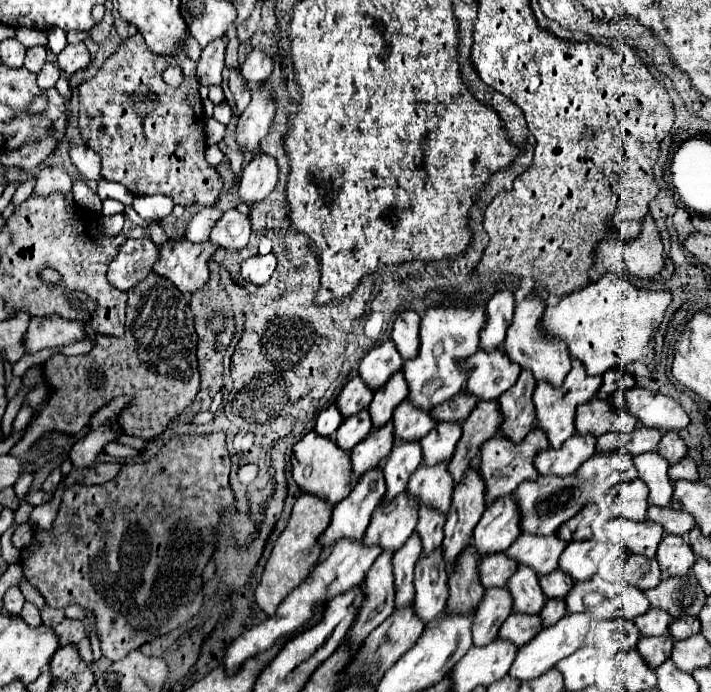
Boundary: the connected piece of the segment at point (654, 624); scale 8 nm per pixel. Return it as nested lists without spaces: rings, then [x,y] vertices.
[[[651,607],[645,615],[639,615],[633,621],[639,627],[639,631],[641,631],[643,637],[659,637],[659,635],[667,635],[671,617],[669,617],[667,611]]]

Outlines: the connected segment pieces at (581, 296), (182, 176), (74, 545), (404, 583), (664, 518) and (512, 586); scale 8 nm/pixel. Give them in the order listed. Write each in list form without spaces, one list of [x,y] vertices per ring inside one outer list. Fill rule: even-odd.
[[[605,273],[585,289],[573,291],[553,307],[545,309],[543,329],[553,339],[563,339],[571,357],[579,359],[589,375],[601,375],[619,363],[651,363],[653,335],[671,303],[671,291],[649,291],[635,287],[627,277]]]
[[[133,35],[127,41],[121,43],[121,47],[105,59],[103,67],[99,69],[97,77],[79,85],[79,117],[77,125],[81,131],[81,139],[87,147],[97,151],[103,161],[101,175],[107,181],[117,181],[125,185],[133,195],[155,195],[163,193],[173,197],[177,205],[191,207],[191,205],[203,205],[213,207],[219,191],[223,187],[223,179],[205,161],[205,115],[203,115],[203,103],[199,97],[199,79],[195,75],[197,67],[195,61],[189,59],[185,53],[171,55],[169,59],[157,59],[147,47],[141,35]],[[169,65],[179,65],[183,69],[185,81],[181,87],[171,89],[163,77],[161,71]]]
[[[211,433],[211,435],[177,435],[171,441],[167,441],[161,451],[147,463],[127,463],[121,467],[119,475],[105,483],[105,485],[77,485],[65,489],[63,493],[63,501],[61,501],[61,509],[59,515],[53,523],[51,531],[37,531],[35,539],[41,543],[39,549],[35,549],[25,563],[25,577],[29,579],[29,583],[45,597],[49,607],[55,609],[65,609],[69,605],[81,605],[83,609],[89,609],[95,617],[95,629],[97,629],[97,637],[101,641],[101,651],[109,661],[119,661],[123,659],[129,651],[139,649],[141,645],[149,643],[155,637],[161,637],[169,631],[173,631],[175,627],[187,623],[191,617],[195,617],[203,605],[203,593],[201,593],[201,571],[205,569],[205,565],[211,559],[211,553],[215,549],[215,541],[217,541],[217,531],[215,527],[221,521],[223,509],[233,507],[235,497],[231,493],[229,487],[229,469],[231,469],[231,459],[225,447],[225,433]]]
[[[417,533],[409,537],[409,541],[395,551],[393,557],[393,573],[395,573],[395,607],[407,607],[413,601],[413,569],[415,561],[421,555],[421,539]]]
[[[651,505],[647,511],[647,519],[661,523],[665,527],[665,531],[673,533],[673,535],[683,535],[683,533],[691,531],[695,525],[693,515],[689,515],[687,511],[677,511],[673,507],[653,507]]]
[[[527,565],[517,567],[513,577],[509,579],[507,589],[513,595],[513,611],[535,615],[541,611],[541,607],[547,601],[543,589],[539,585],[539,575]]]

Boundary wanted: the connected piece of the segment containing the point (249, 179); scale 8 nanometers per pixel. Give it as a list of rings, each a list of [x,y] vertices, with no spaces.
[[[255,155],[241,171],[239,197],[253,205],[255,201],[265,199],[277,185],[277,163],[271,155]]]

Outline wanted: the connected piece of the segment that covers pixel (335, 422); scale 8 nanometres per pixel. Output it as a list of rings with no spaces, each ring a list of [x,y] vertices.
[[[333,403],[325,411],[321,411],[317,425],[315,425],[315,431],[323,437],[331,437],[333,431],[337,431],[337,427],[341,425],[341,421],[343,421],[343,415],[341,415],[339,407]]]

